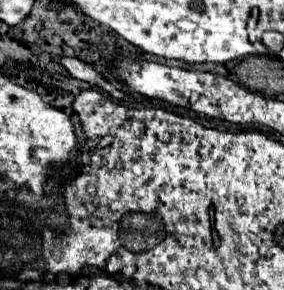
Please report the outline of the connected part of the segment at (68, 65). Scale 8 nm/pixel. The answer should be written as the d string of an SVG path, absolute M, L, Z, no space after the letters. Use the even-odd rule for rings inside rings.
M62 58L60 60L62 68L72 76L72 78L78 78L78 80L84 80L92 86L98 86L100 90L108 92L114 100L122 100L124 98L124 92L120 92L118 88L114 88L102 74L98 74L90 64L78 60L78 58Z

